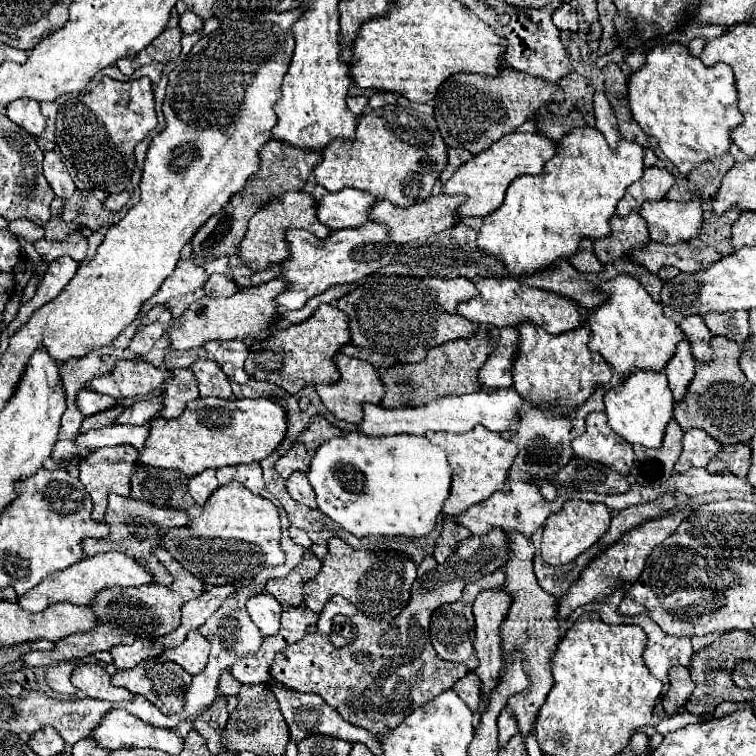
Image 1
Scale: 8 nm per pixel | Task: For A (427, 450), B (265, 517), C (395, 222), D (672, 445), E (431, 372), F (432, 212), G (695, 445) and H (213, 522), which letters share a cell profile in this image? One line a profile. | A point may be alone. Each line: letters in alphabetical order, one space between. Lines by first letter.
A
B H
C F
D
E
G

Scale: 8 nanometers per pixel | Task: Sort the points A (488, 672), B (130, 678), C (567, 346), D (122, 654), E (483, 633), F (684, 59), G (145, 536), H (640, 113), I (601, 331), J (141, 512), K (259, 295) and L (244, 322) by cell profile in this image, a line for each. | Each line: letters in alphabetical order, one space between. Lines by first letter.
A E
B
C
D
F H
G J
I
K L

